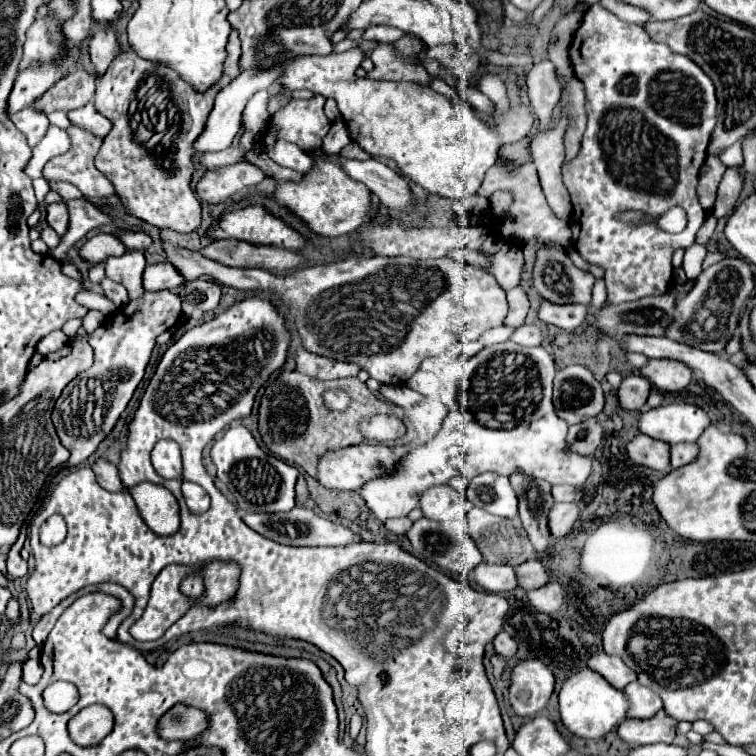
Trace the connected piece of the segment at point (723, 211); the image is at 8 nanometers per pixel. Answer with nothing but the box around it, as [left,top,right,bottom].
[714,168,744,218]

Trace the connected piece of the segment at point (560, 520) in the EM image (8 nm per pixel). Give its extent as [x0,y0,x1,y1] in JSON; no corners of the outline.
[550,504,578,538]

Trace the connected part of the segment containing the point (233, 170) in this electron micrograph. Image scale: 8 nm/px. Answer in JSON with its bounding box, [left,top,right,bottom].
[196,162,266,204]

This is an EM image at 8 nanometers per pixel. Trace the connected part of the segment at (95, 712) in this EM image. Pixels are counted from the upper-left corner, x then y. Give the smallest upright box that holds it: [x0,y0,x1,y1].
[68,704,114,746]

